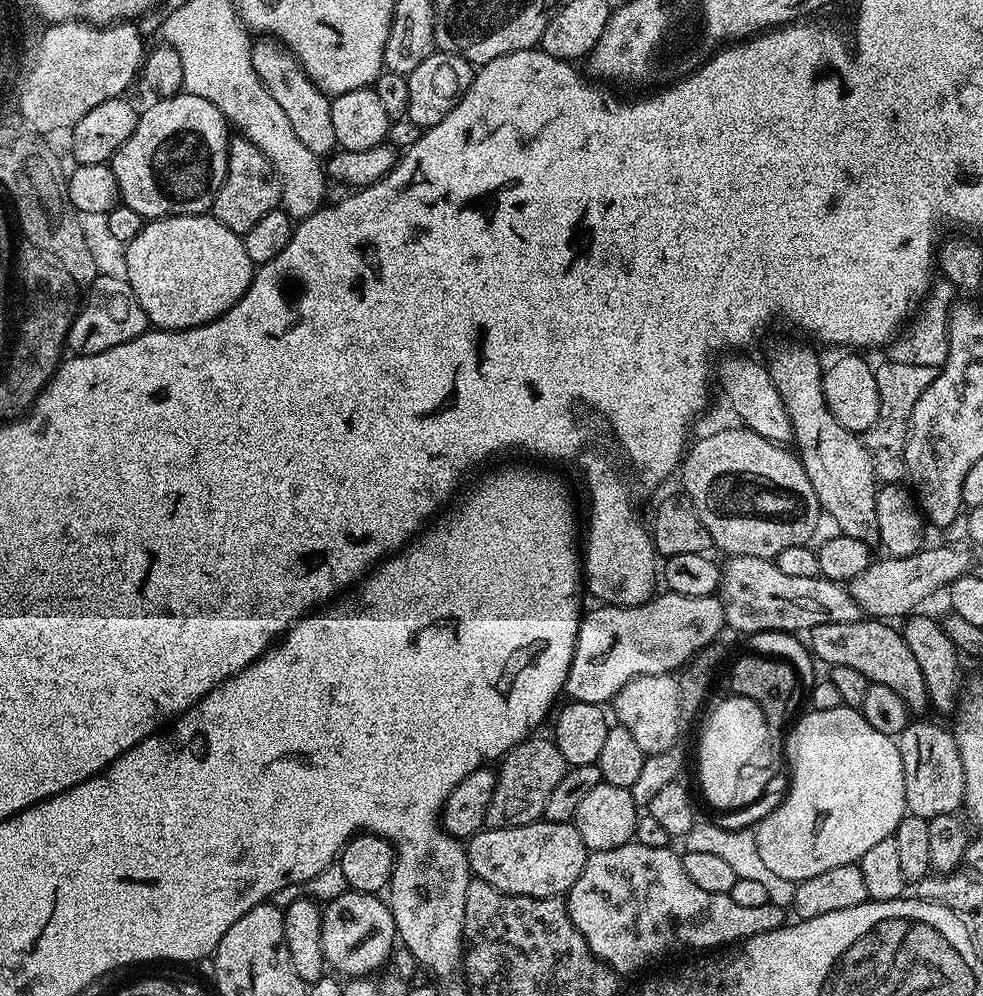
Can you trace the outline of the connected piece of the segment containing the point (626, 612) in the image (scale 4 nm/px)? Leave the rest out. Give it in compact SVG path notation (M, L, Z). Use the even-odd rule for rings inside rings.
M670 591L661 594L637 607L601 605L583 615L564 691L571 701L602 706L639 676L675 673L725 629L724 604L717 595L690 598Z

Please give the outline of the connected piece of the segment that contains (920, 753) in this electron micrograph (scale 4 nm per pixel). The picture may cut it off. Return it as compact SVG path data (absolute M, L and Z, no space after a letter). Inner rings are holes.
M916 718L908 723L898 737L904 779L904 806L911 815L930 821L935 816L950 816L961 811L964 802L964 771L955 735L949 729L947 732L940 724L920 719L924 718Z

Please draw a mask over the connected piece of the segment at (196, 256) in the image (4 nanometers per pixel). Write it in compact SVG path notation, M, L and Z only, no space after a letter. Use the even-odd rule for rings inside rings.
M211 214L148 220L125 248L123 275L149 321L160 330L197 328L224 316L242 298L254 275L241 233L222 226Z

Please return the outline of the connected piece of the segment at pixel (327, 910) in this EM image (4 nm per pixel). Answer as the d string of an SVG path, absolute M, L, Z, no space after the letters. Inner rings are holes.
M349 890L329 901L323 909L322 950L325 961L331 967L333 964L337 973L345 972L348 978L367 977L387 960L389 963L394 952L392 943L395 945L398 940L396 917L393 909L388 909L380 899L376 894Z

